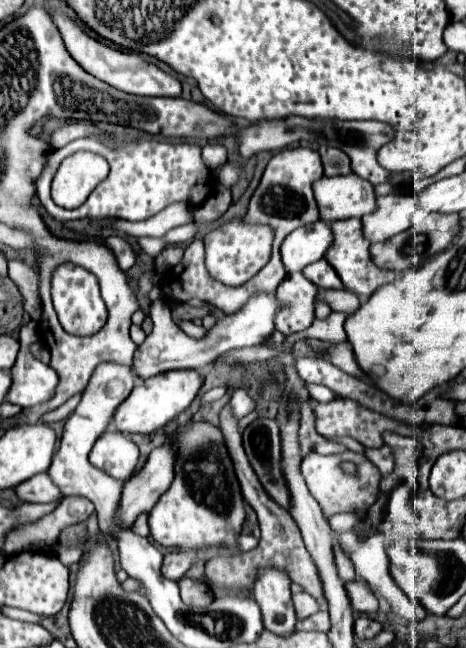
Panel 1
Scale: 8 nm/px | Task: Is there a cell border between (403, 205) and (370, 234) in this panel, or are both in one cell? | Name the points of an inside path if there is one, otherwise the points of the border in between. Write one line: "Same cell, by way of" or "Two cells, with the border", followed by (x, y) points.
Same cell, by way of (386, 223), (369, 230)

